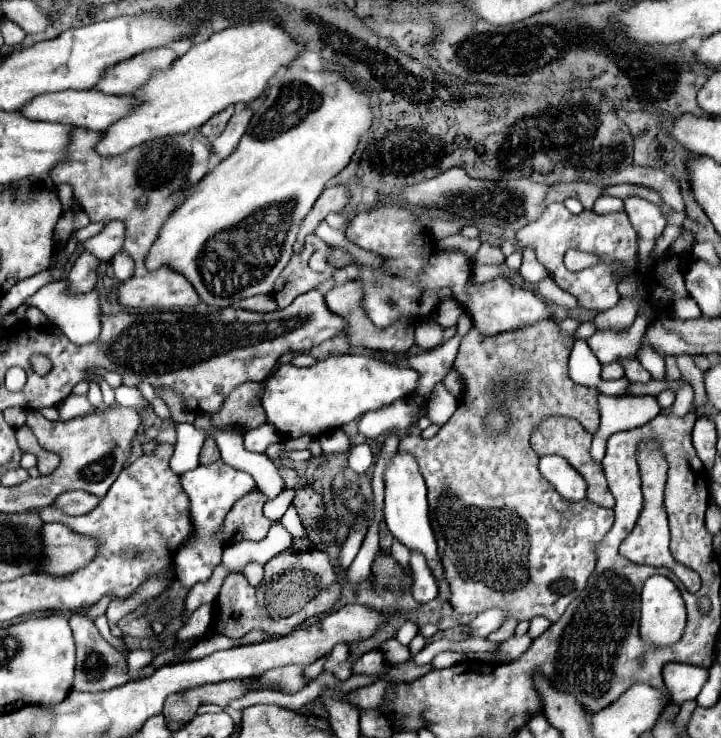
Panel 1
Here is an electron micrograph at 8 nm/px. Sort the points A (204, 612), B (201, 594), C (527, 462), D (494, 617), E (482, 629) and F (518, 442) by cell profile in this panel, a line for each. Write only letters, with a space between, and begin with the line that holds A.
A
B
C F
D E

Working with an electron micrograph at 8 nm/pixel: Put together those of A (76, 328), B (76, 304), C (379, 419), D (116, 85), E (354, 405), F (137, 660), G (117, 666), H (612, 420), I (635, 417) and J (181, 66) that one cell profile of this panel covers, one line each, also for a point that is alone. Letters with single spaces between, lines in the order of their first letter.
A B
C
D
E
F
G
H I
J

